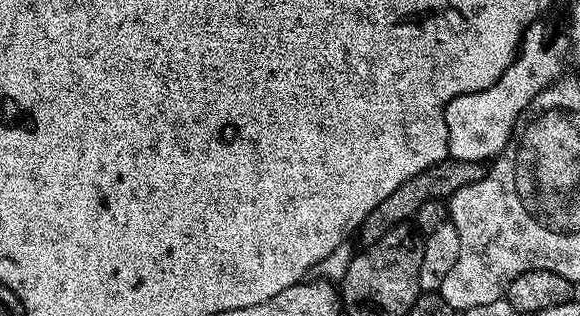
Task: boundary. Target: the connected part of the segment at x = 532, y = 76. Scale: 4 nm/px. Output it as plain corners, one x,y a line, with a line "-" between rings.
534,24
525,31
517,58
499,76
491,88
460,94
451,100
445,109
449,158
459,162
488,163
504,150
513,129
517,127
521,113
531,104
539,92
552,86
562,77
561,58
549,47
549,38
541,24

